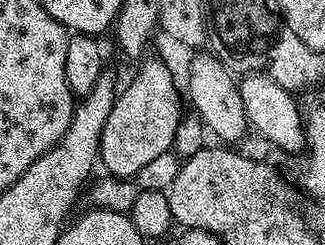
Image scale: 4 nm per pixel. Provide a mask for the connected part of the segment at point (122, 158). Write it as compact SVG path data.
M147 59L139 64L141 67L129 81L128 88L117 94L110 117L106 117L106 129L102 129L99 162L102 167L104 163L109 176L118 179L135 177L143 167L150 165L150 161L154 161L154 157L172 151L172 142L182 118L182 95L176 92L171 69L160 59Z

